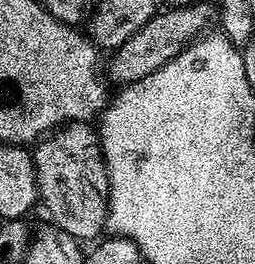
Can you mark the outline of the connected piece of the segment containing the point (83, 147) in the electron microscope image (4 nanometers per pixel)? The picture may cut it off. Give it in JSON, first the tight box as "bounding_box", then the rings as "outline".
{"bounding_box":[32,122,109,242],"outline":[[[72,122],[66,123],[65,126],[60,127],[53,133],[50,133],[48,137],[42,139],[32,151],[33,166],[36,168],[36,184],[38,199],[45,206],[48,214],[51,216],[50,221],[61,230],[67,232],[73,238],[83,242],[87,242],[87,239],[96,239],[101,230],[104,231],[107,219],[108,219],[108,206],[109,206],[109,174],[106,171],[105,154],[102,152],[100,135],[96,132],[96,129],[90,124],[85,122]]]}

